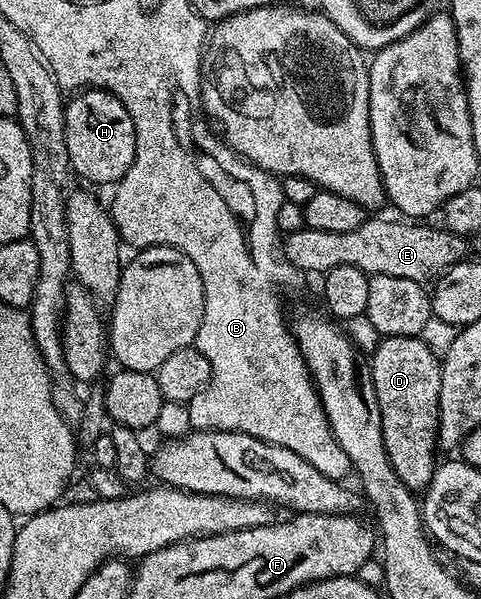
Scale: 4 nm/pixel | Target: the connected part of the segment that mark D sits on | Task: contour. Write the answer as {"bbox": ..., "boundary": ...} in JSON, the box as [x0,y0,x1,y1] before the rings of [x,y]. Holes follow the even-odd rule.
{"bbox":[370,337,441,490],"boundary":[[[383,337],[370,359],[370,377],[380,406],[382,437],[392,470],[411,490],[425,490],[435,472],[434,452],[438,447],[438,403],[441,361],[421,337]],[[419,488],[419,489],[418,489]]]}

